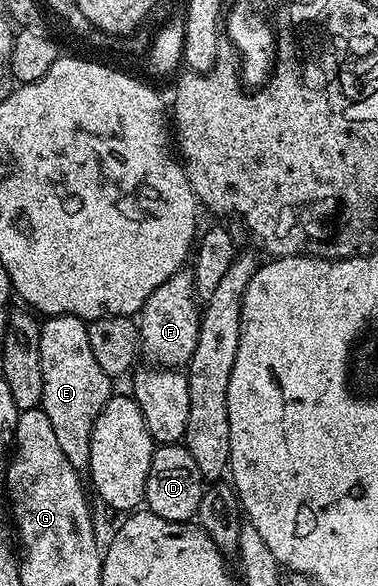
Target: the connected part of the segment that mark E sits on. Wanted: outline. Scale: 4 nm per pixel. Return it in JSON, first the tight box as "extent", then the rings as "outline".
{"extent":[39,314,111,472],"outline":[[[55,314],[41,322],[39,356],[43,368],[43,396],[40,409],[47,412],[51,429],[63,448],[63,456],[71,460],[71,468],[78,472],[89,469],[91,460],[91,432],[99,412],[111,396],[110,375],[99,368],[89,343],[89,327],[86,319],[70,314]]]}

